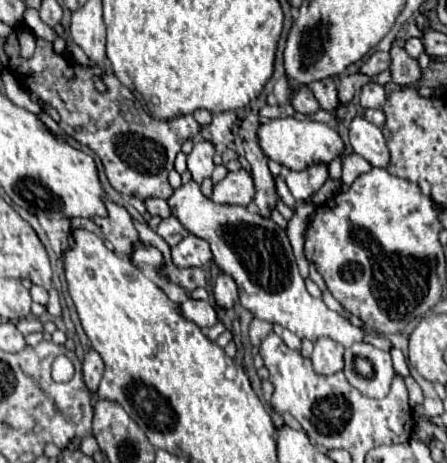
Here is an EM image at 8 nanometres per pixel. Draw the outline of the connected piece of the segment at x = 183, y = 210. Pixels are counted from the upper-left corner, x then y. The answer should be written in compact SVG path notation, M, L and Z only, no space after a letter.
M192 180L174 190L174 194L168 198L168 206L172 216L176 216L190 234L204 238L210 244L220 270L236 280L242 306L248 308L256 318L280 324L282 328L288 328L296 336L310 342L326 336L350 348L354 342L364 340L364 328L354 326L348 318L330 310L322 300L308 294L288 236L274 220L262 218L244 206L214 204L212 200L204 198L200 186Z

